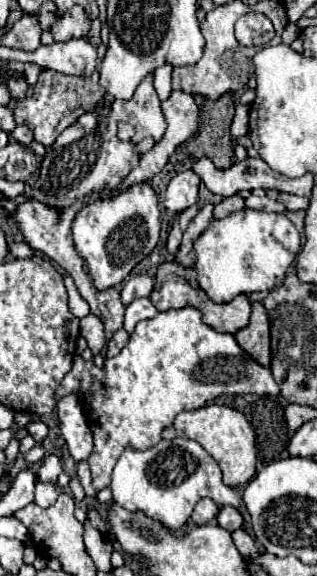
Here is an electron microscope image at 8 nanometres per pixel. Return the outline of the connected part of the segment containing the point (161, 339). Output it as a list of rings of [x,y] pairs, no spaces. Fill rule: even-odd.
[[[179,308],[179,310],[167,310],[159,312],[151,320],[143,320],[137,324],[135,332],[129,336],[127,346],[115,356],[105,358],[105,366],[97,368],[93,360],[83,360],[81,356],[75,356],[73,368],[65,374],[59,388],[55,390],[55,396],[67,396],[77,394],[81,404],[87,410],[87,422],[95,438],[93,452],[89,456],[89,466],[93,474],[93,486],[97,490],[103,490],[111,484],[111,472],[123,450],[135,448],[153,448],[161,442],[161,432],[169,426],[173,426],[173,420],[179,412],[185,410],[199,410],[207,402],[219,398],[219,396],[233,396],[233,394],[259,394],[259,396],[279,396],[279,386],[275,384],[269,368],[259,366],[251,356],[247,356],[235,338],[231,334],[221,334],[209,328],[201,312],[195,308]]]

